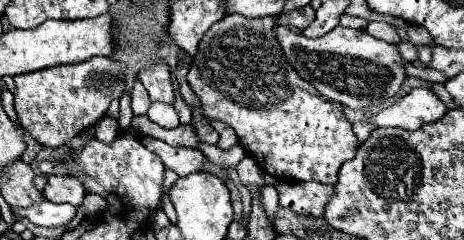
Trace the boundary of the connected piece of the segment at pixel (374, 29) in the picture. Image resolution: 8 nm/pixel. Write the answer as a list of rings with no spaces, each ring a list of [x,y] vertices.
[[[370,21],[368,27],[366,27],[366,31],[368,31],[372,37],[382,39],[382,41],[386,41],[386,43],[400,43],[400,41],[402,41],[400,35],[398,35],[398,31],[396,31],[396,27],[392,27],[392,25],[388,25],[388,23],[382,23],[382,21]]]

